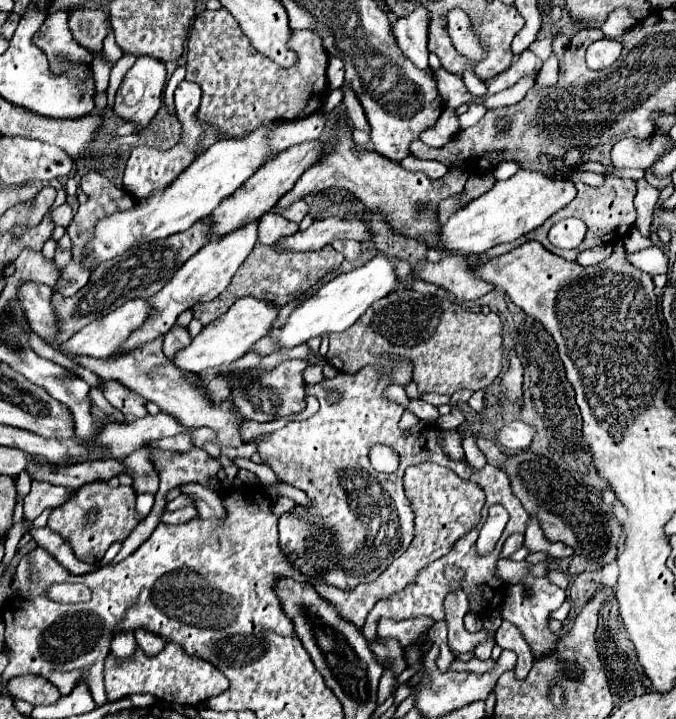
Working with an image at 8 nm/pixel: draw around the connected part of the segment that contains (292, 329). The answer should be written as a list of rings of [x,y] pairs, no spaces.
[[[377,253],[367,263],[355,267],[349,273],[343,273],[335,277],[333,281],[325,283],[313,297],[309,297],[303,305],[299,305],[287,319],[287,323],[277,331],[277,339],[281,347],[295,347],[301,343],[307,343],[311,337],[327,335],[345,331],[351,327],[369,305],[373,305],[377,299],[387,297],[397,285],[397,273],[395,263],[387,253]]]

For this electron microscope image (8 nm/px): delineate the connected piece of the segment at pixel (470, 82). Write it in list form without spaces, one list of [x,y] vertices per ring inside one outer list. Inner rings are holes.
[[[471,67],[467,69],[467,73],[465,73],[465,87],[471,91],[471,93],[479,93],[481,97],[483,95],[487,95],[487,85],[483,83],[483,81],[479,81],[475,75],[473,75],[473,71],[471,71]]]

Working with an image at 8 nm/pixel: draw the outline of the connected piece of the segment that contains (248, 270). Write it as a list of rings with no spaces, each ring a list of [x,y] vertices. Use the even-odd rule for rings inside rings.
[[[257,243],[255,251],[251,251],[251,255],[243,261],[243,267],[239,267],[239,271],[235,273],[235,279],[229,283],[227,291],[223,291],[223,295],[219,295],[217,299],[213,299],[209,303],[197,303],[197,307],[191,309],[193,317],[199,319],[203,325],[209,325],[217,317],[221,317],[237,297],[245,297],[245,295],[265,299],[265,301],[271,301],[271,303],[277,303],[279,307],[283,307],[289,301],[301,297],[321,277],[325,277],[329,271],[337,269],[341,263],[343,263],[343,255],[339,251],[335,251],[331,245],[323,247],[321,251],[313,251],[313,253],[309,253],[309,251],[307,253],[277,253],[269,245]],[[267,271],[271,273],[271,277],[265,277]]]

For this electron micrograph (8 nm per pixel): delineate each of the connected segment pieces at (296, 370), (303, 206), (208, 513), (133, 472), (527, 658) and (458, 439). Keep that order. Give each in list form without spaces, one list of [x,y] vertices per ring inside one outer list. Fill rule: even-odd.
[[[289,359],[279,363],[277,367],[265,373],[249,373],[243,369],[235,369],[237,375],[231,387],[231,403],[235,403],[235,411],[245,419],[253,419],[259,423],[273,421],[277,417],[293,415],[305,407],[305,391],[303,391],[303,369],[307,367],[305,361]]]
[[[299,201],[299,203],[293,203],[289,209],[285,211],[277,211],[279,215],[283,215],[285,219],[291,219],[295,223],[299,223],[307,213],[309,213],[309,205],[305,201]]]
[[[197,483],[183,485],[181,491],[185,495],[195,497],[199,517],[203,517],[203,519],[219,519],[219,521],[225,519],[227,511],[225,511],[223,499],[221,499],[221,495],[217,491],[211,491],[209,487],[203,487],[203,485],[197,485]]]
[[[145,445],[143,449],[131,453],[121,463],[125,467],[125,473],[133,477],[133,489],[135,493],[157,493],[159,489],[159,473],[155,471],[151,463],[151,455],[157,451],[157,447]]]
[[[503,619],[501,627],[495,633],[495,643],[503,647],[503,650],[515,651],[517,653],[519,661],[517,661],[515,675],[519,679],[523,679],[525,671],[531,669],[533,655],[531,655],[531,647],[527,647],[527,641],[523,639],[523,635],[519,635],[519,629],[513,623],[509,623],[509,621]]]
[[[457,429],[444,430],[443,431],[445,439],[441,441],[445,453],[449,453],[453,459],[463,459],[463,447],[462,447],[462,437],[458,433]]]

